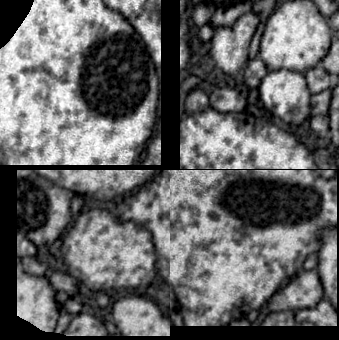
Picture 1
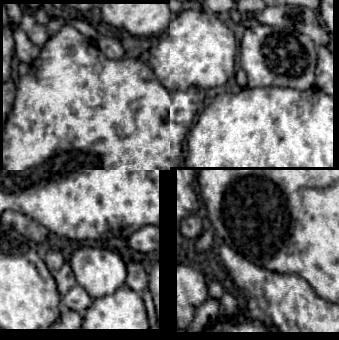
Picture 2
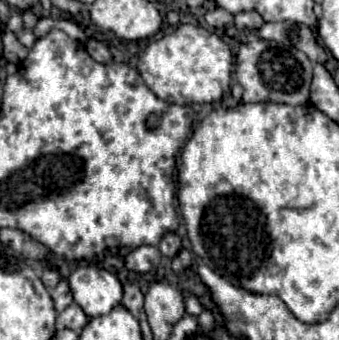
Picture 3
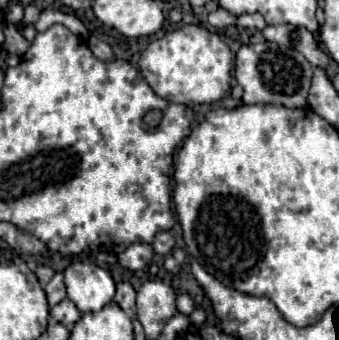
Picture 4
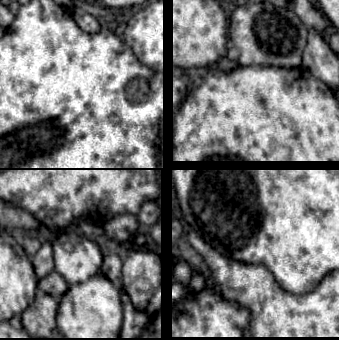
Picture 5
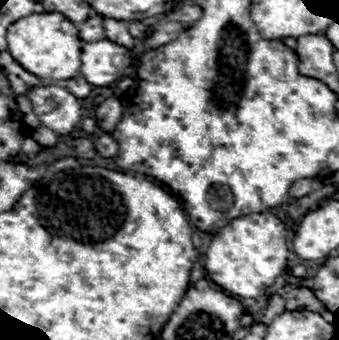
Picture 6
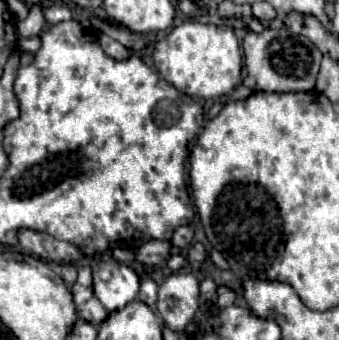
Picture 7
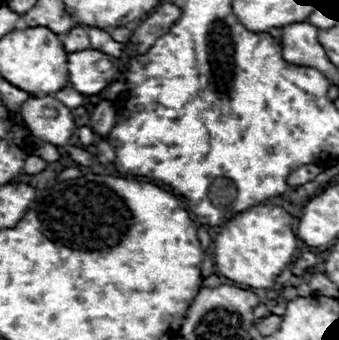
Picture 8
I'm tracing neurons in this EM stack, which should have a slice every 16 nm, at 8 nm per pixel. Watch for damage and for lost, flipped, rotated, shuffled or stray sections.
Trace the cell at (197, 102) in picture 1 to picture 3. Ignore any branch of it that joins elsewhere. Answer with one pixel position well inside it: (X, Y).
(170, 246)

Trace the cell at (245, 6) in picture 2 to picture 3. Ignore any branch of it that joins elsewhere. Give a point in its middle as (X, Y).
(251, 21)

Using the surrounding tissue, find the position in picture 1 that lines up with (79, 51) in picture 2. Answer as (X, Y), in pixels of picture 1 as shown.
(193, 305)

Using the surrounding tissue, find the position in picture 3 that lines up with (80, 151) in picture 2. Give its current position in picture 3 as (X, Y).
(65, 153)

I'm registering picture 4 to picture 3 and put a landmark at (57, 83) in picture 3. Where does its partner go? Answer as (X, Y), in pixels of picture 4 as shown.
(57, 78)

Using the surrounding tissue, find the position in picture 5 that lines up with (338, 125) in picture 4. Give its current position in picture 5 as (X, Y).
(334, 85)

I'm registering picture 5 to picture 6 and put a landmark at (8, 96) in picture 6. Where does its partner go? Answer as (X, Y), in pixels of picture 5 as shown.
(155, 324)

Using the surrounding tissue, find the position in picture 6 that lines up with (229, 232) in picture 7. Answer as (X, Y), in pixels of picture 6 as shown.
(85, 187)

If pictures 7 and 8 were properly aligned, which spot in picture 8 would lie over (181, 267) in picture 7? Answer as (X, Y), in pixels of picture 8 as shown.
(77, 137)

